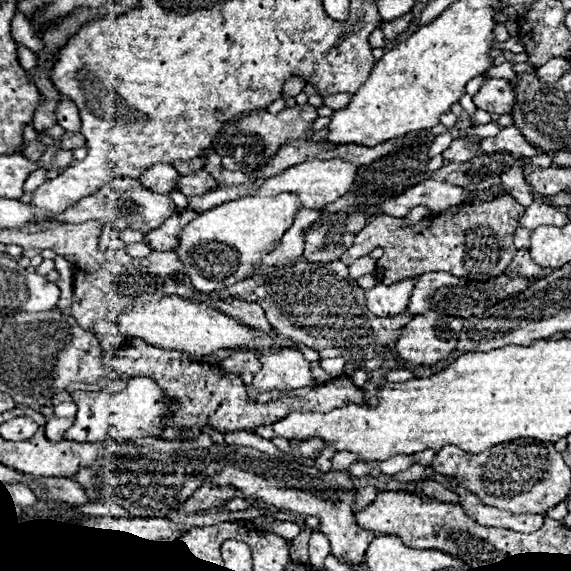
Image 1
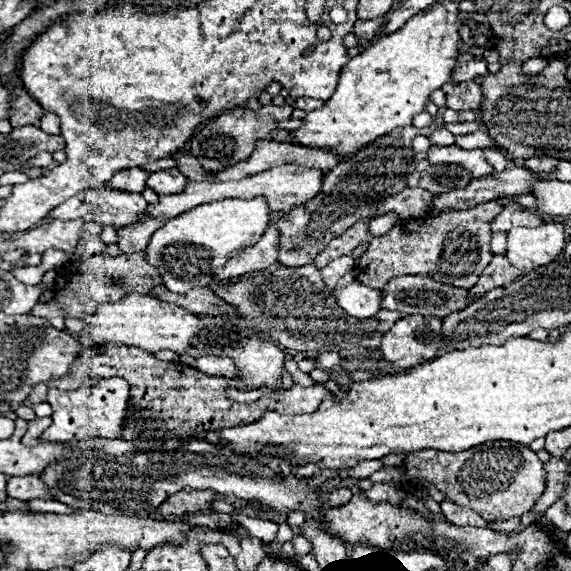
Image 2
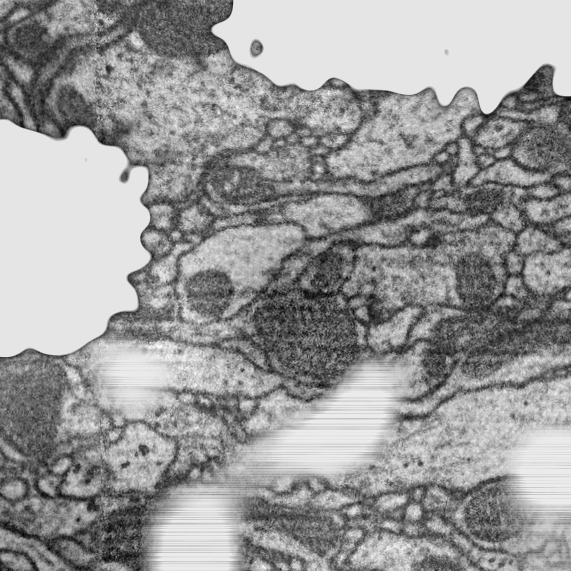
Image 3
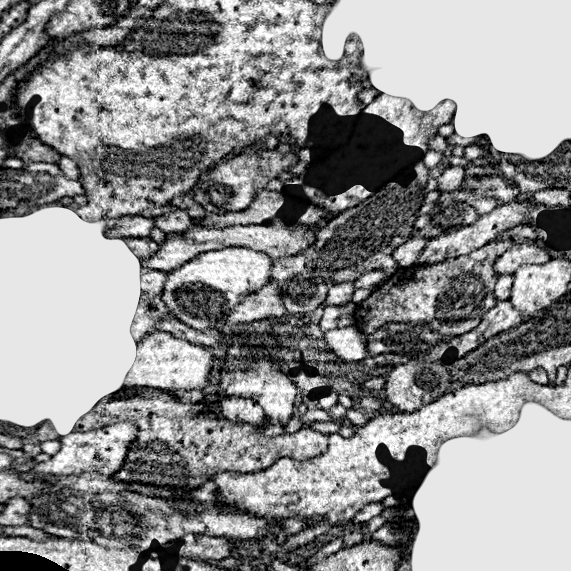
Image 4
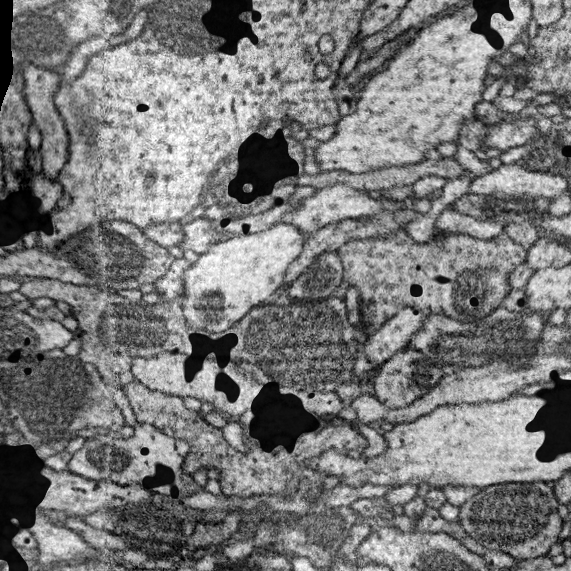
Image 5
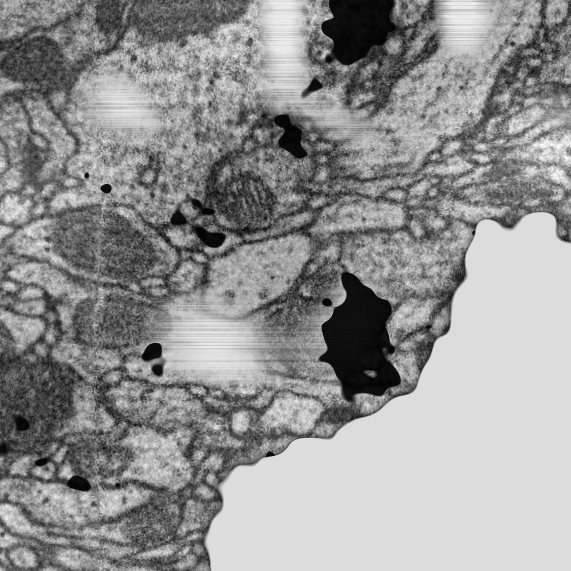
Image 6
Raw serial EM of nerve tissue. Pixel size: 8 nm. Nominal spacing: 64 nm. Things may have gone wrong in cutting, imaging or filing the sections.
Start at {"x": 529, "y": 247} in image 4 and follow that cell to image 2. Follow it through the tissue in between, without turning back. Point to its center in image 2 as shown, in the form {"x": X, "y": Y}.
{"x": 510, "y": 218}

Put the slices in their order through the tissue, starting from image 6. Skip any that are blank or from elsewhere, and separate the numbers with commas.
6, 5, 3, 1, 2, 4

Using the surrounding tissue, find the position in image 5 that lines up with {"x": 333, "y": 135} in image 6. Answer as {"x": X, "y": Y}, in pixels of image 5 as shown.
{"x": 323, "y": 132}

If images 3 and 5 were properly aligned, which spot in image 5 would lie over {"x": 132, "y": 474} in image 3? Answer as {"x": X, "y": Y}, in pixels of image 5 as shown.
{"x": 139, "y": 468}

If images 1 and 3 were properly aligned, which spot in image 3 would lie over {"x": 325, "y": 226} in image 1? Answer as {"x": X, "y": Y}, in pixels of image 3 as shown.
{"x": 322, "y": 257}

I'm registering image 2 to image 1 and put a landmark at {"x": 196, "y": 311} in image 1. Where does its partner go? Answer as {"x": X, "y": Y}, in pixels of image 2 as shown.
{"x": 174, "y": 313}

